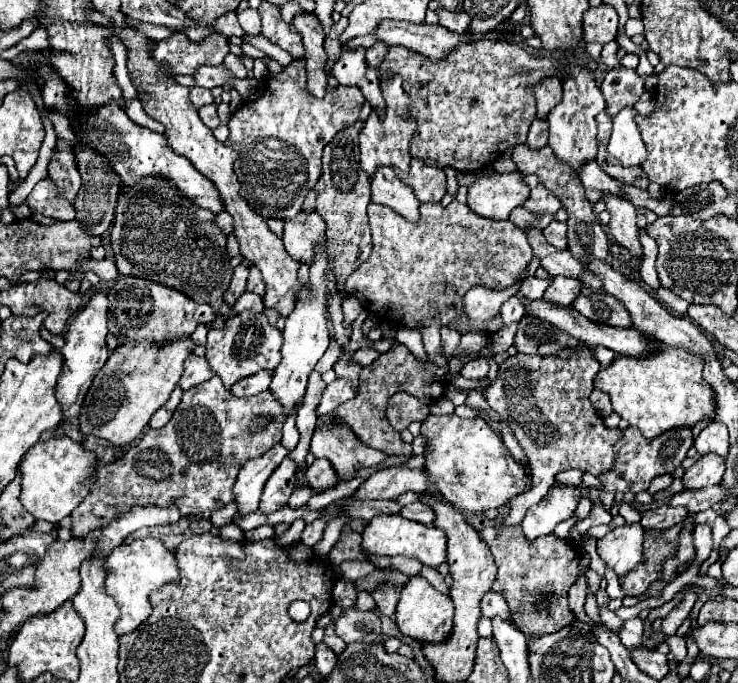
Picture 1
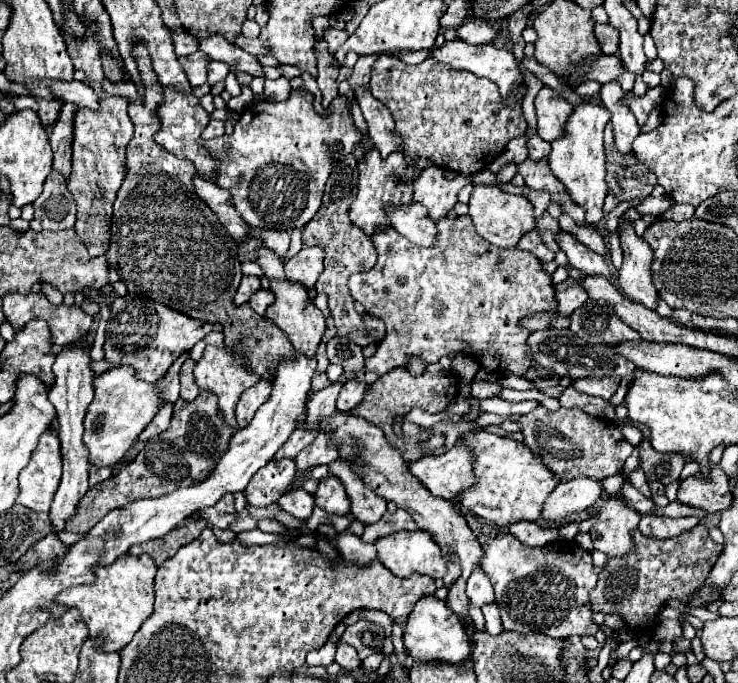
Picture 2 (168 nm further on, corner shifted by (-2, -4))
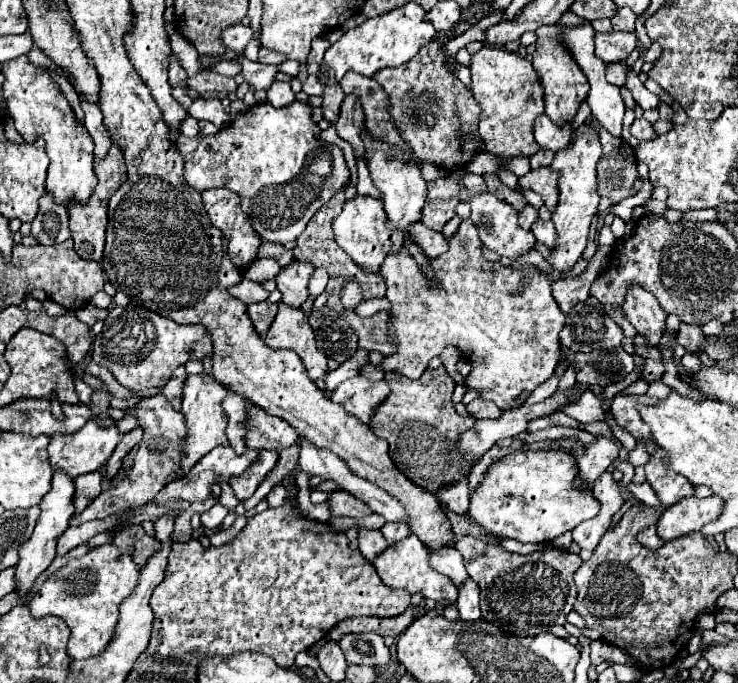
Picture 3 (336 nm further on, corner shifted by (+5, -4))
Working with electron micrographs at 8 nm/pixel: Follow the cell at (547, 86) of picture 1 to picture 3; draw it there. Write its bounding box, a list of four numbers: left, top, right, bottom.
[534,114,570,152]

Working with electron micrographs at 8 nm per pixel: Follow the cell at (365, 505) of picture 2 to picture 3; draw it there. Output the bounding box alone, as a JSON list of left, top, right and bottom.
[358,528,388,562]

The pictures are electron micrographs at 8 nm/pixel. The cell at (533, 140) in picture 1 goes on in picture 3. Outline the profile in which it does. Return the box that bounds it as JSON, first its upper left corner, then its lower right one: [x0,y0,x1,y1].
[530,150,554,168]

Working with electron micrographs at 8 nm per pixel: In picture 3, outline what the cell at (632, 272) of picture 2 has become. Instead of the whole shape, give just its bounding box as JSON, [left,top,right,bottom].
[622,286,668,348]

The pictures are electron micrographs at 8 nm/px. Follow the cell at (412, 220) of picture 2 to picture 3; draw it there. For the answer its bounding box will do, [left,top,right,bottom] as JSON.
[410,222,448,258]

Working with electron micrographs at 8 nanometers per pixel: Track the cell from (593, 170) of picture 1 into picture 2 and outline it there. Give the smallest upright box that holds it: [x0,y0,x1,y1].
[635,196,673,216]

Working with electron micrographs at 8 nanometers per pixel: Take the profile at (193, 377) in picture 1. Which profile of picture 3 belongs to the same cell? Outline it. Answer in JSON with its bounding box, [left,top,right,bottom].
[162,366,186,410]

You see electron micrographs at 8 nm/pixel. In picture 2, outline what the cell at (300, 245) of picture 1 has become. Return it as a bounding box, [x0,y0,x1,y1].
[285,246,325,288]

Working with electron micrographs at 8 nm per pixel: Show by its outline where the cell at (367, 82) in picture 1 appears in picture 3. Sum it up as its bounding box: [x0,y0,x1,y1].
[364,134,434,280]

